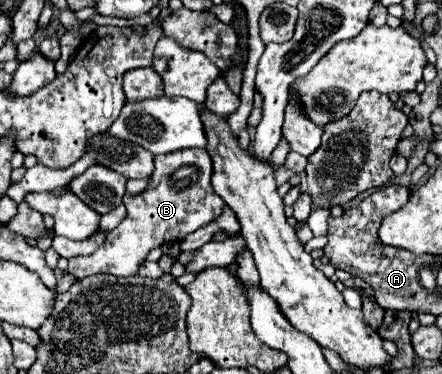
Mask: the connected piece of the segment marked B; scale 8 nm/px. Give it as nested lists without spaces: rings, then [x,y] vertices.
[[[186,148],[170,154],[154,156],[154,172],[150,184],[144,192],[132,196],[124,194],[122,202],[128,210],[126,218],[106,236],[104,244],[90,256],[70,258],[68,272],[74,278],[86,278],[92,274],[112,274],[112,276],[134,276],[144,264],[148,252],[166,242],[180,242],[190,232],[206,226],[210,220],[218,218],[224,202],[210,184],[212,160],[204,148]]]

